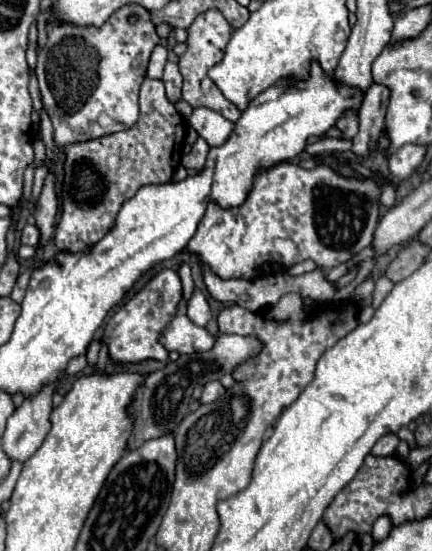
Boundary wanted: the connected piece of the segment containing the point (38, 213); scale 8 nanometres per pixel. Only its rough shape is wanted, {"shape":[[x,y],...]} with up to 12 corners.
{"shape":[[49,170],[35,220],[41,230],[39,246],[55,232],[57,192],[55,172]]}

